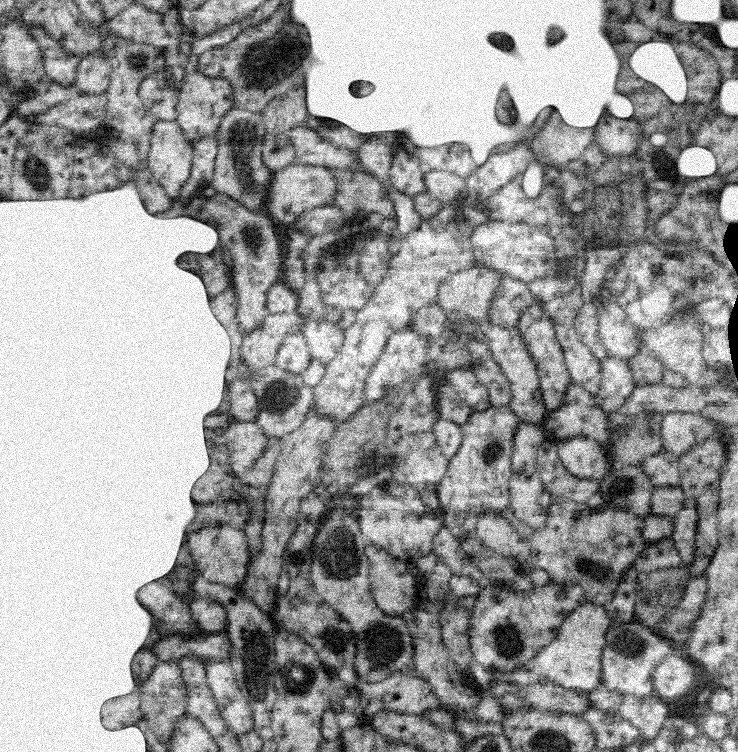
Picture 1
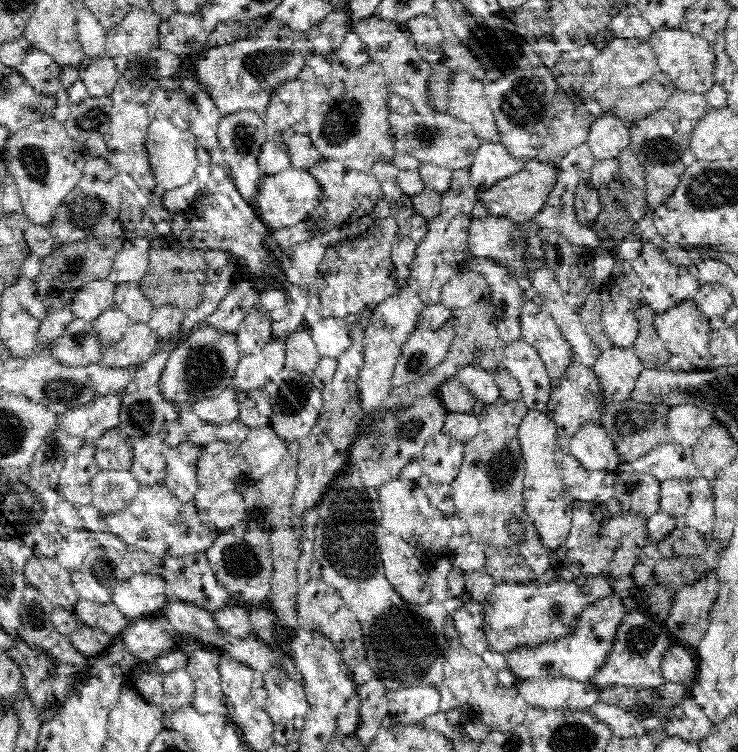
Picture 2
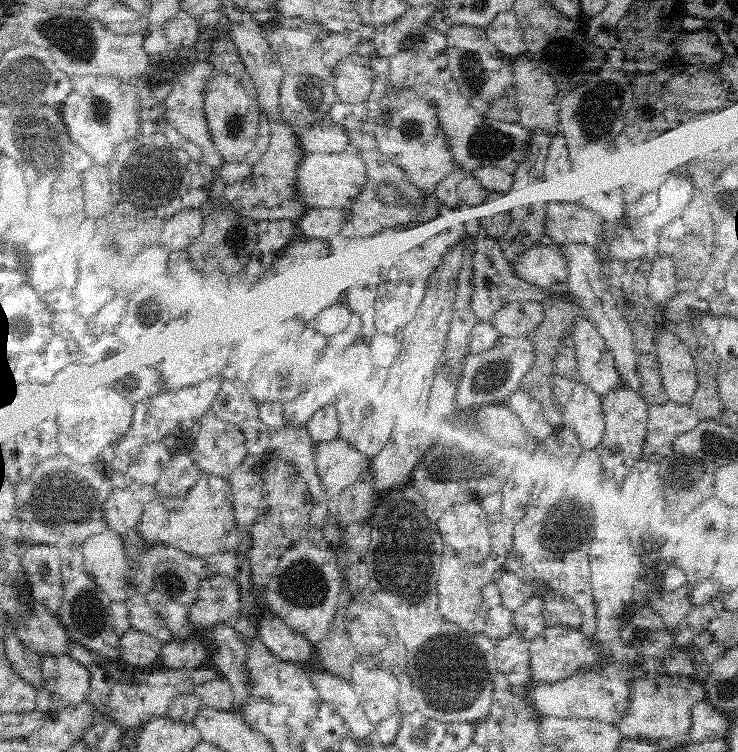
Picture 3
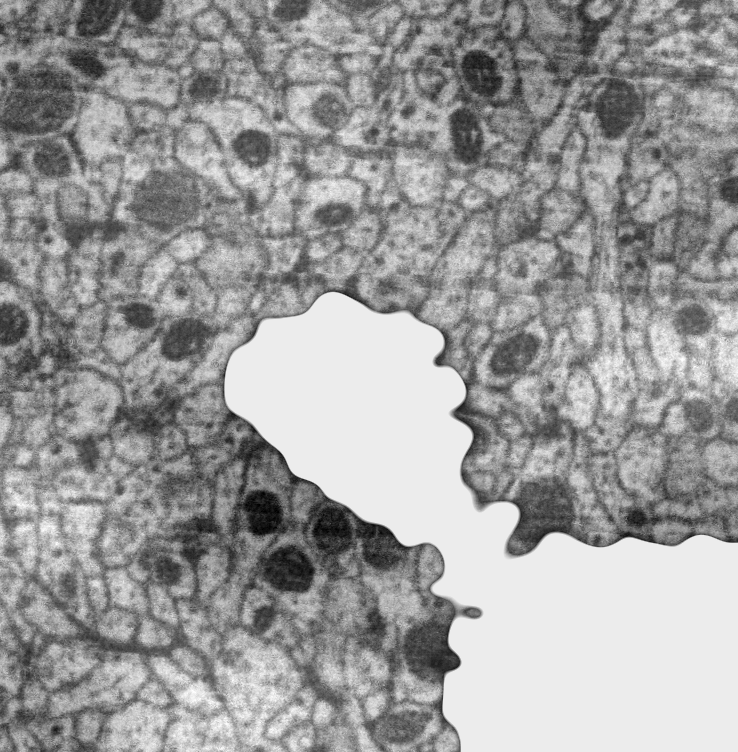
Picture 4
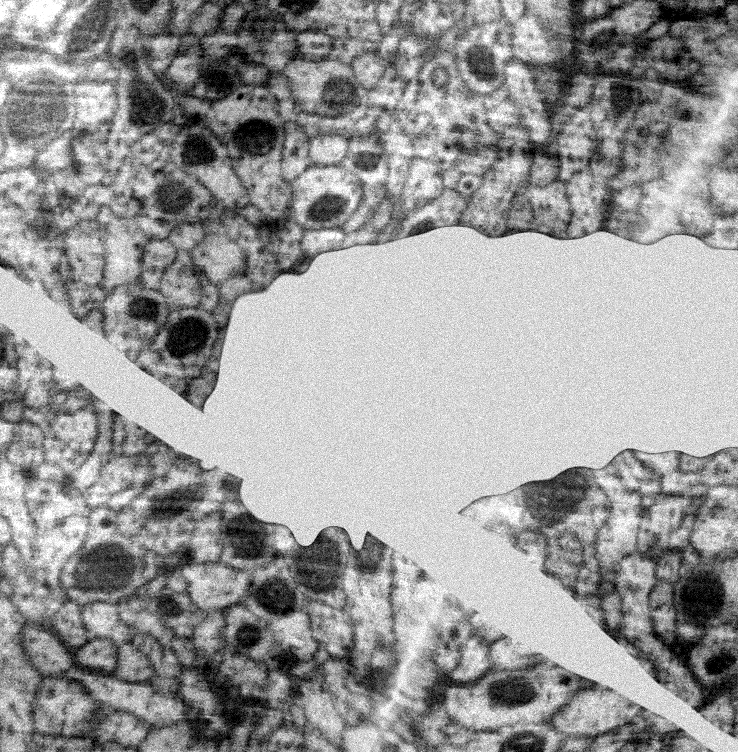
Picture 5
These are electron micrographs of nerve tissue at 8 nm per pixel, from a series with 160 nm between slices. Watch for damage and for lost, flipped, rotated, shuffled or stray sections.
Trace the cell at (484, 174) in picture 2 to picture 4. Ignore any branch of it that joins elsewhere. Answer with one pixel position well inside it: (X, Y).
(574, 150)

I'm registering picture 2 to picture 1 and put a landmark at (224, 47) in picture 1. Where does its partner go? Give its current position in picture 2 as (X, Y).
(224, 54)

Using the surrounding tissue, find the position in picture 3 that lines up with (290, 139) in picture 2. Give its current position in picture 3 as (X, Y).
(358, 124)

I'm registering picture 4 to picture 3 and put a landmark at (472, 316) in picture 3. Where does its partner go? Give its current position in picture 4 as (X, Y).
(478, 312)

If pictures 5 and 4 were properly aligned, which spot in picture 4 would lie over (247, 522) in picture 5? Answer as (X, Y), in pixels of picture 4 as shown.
(261, 498)

